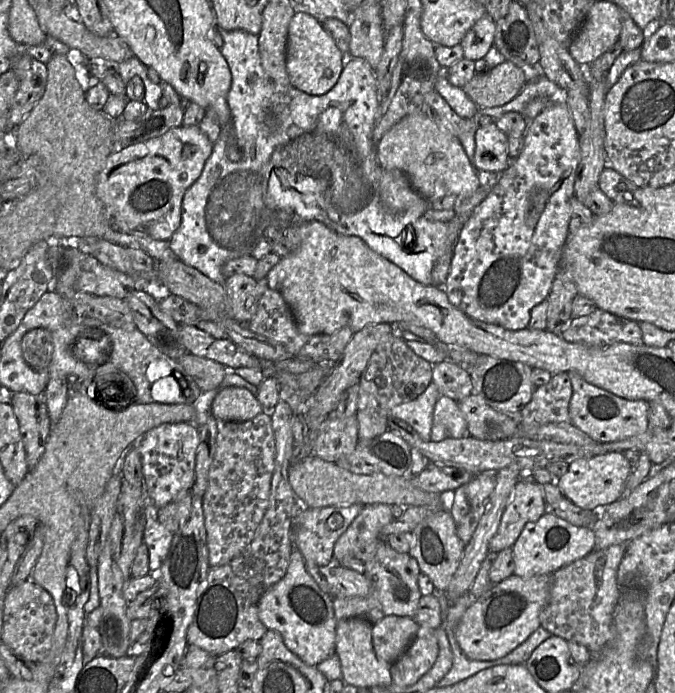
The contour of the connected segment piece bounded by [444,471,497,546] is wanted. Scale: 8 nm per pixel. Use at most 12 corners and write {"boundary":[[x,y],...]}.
{"boundary":[[483,471],[445,498],[466,546],[496,486]]}

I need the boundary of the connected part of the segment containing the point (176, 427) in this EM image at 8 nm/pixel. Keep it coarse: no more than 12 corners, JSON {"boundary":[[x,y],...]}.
{"boundary":[[190,422],[135,443],[160,509],[191,491],[199,443]]}

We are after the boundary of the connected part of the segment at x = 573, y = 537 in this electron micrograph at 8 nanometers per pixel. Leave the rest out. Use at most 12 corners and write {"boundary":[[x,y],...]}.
{"boundary":[[546,511],[512,546],[514,574],[551,575],[594,549],[589,527]]}

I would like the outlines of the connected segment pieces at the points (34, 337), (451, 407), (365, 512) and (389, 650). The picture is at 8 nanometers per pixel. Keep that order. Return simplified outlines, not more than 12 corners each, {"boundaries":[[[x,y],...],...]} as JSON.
{"boundaries":[[[35,328],[22,338],[22,356],[46,371],[53,355],[51,333]],[[440,395],[433,414],[431,441],[468,435],[459,403]],[[387,504],[365,506],[336,542],[333,562],[381,538]],[[386,616],[372,627],[377,658],[391,665],[415,639],[411,617]]]}

